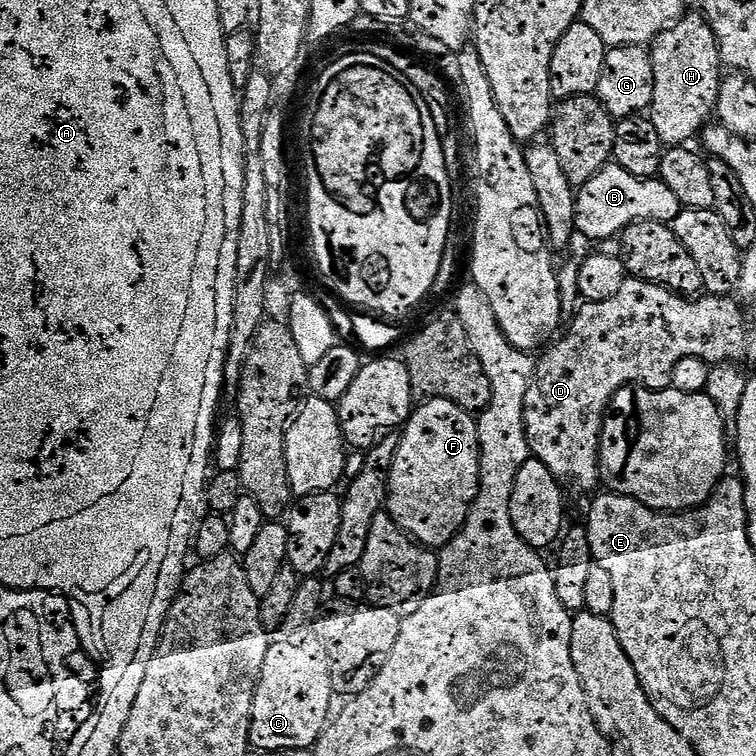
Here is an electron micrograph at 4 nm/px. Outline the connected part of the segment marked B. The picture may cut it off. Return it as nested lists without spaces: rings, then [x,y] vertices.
[[[610,162],[578,190],[575,212],[575,229],[590,240],[606,240],[637,221],[671,222],[684,209],[678,196],[657,177],[639,177]]]

